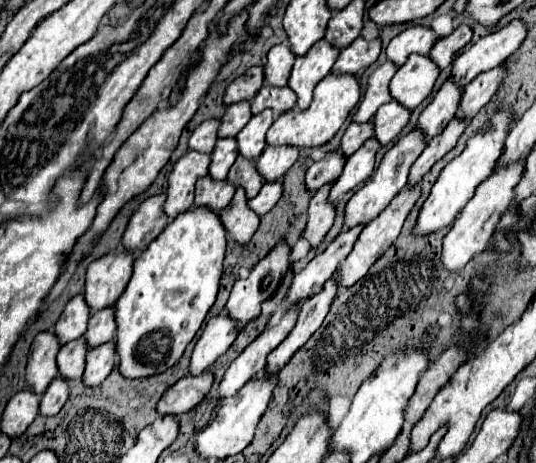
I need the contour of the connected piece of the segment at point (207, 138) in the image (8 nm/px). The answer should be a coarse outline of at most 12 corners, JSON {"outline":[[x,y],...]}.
{"outline":[[208,119],[194,129],[188,149],[212,153],[218,121]]}

